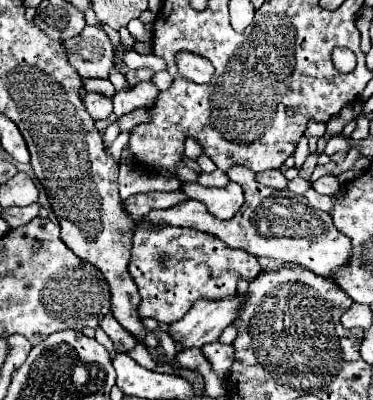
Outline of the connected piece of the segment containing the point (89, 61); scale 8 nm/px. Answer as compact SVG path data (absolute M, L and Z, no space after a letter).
M87 26L81 34L63 42L67 62L81 78L107 78L113 66L113 44L101 28Z

